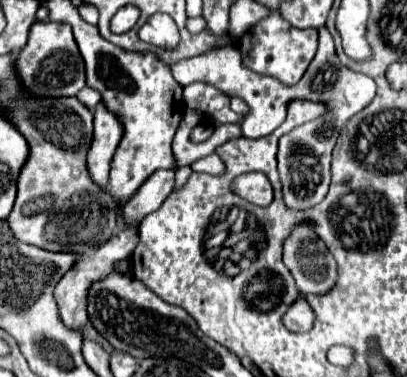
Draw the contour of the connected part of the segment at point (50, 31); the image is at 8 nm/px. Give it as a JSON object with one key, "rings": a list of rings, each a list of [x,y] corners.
{"rings":[[[36,21],[30,27],[26,47],[20,51],[16,59],[16,67],[26,89],[36,97],[64,97],[64,95],[70,97],[76,95],[86,85],[84,61],[72,35],[72,27],[68,23]]]}

